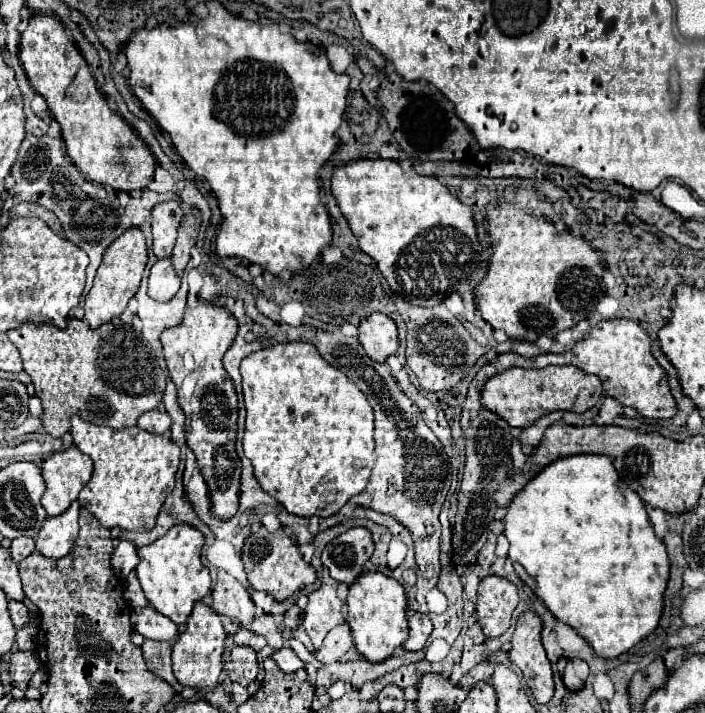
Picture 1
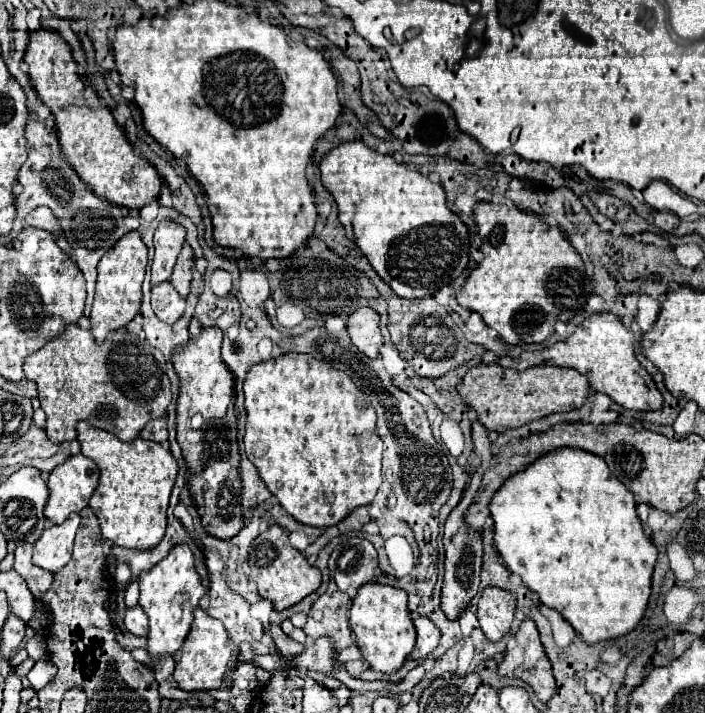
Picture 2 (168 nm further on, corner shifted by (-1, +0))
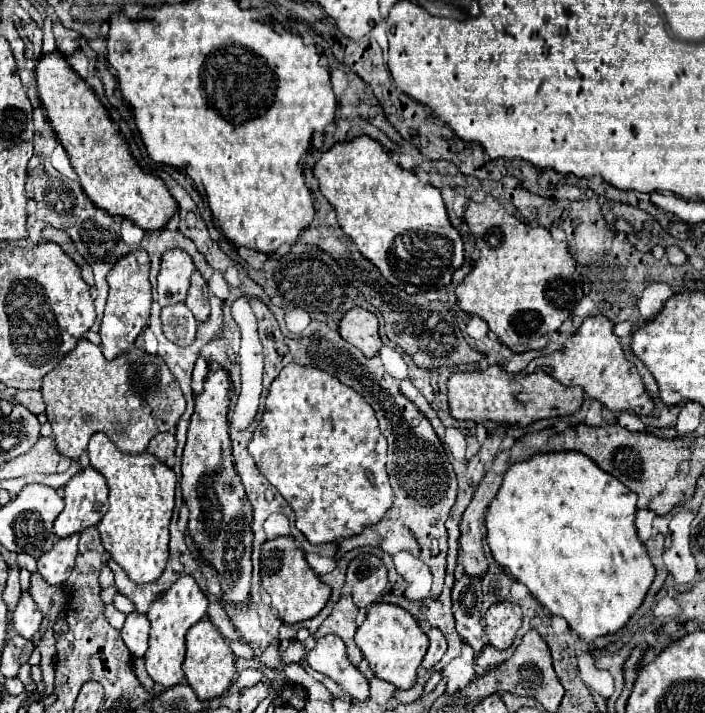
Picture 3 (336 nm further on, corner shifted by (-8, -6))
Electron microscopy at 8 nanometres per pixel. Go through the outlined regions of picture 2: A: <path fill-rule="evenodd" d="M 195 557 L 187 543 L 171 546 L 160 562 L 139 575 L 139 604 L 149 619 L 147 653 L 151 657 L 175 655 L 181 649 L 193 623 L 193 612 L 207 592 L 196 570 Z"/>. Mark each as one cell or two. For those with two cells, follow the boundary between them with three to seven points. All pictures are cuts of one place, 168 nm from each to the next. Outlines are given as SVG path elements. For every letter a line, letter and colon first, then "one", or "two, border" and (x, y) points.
A: one

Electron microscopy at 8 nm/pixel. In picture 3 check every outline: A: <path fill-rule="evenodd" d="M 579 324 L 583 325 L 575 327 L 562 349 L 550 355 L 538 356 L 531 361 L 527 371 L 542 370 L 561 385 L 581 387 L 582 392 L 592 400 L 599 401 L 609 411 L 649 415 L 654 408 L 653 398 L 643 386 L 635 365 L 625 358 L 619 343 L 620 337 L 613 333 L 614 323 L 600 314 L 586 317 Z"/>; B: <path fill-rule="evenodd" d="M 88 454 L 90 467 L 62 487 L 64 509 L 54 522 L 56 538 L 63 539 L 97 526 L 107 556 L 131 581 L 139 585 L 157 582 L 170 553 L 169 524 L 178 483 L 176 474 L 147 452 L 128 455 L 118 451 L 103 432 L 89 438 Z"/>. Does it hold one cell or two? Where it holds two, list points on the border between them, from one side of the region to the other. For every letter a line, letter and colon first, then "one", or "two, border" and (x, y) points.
A: one
B: two, border (90, 467), (92, 466), (104, 478), (107, 487), (108, 507), (97, 525)

